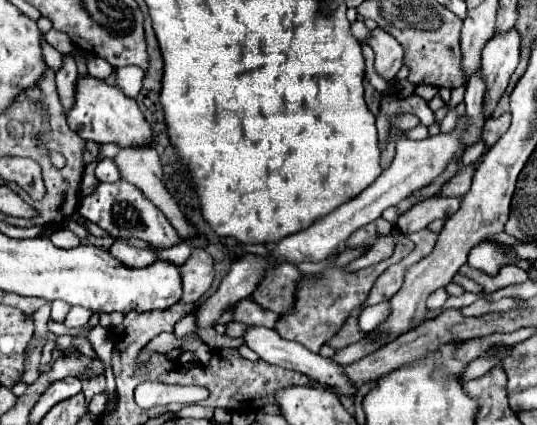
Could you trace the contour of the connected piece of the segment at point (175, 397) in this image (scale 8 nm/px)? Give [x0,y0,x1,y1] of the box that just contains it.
[135,381,209,407]

